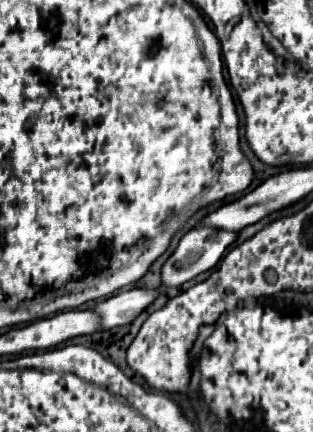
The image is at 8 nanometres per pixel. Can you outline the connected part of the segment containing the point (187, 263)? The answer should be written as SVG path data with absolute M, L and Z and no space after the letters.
M198 228L182 236L176 250L168 256L162 266L160 278L164 288L180 288L184 282L192 280L200 272L216 266L224 256L224 250L236 240L236 234Z

